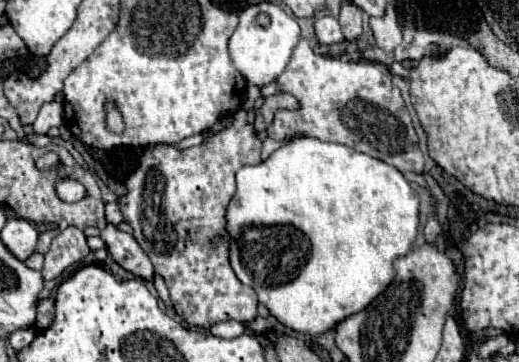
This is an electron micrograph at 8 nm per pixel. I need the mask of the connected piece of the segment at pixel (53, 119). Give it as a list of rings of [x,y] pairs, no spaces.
[[[49,102],[43,104],[39,110],[37,120],[33,122],[35,134],[47,134],[51,126],[61,126],[63,124],[63,104],[61,102]]]

